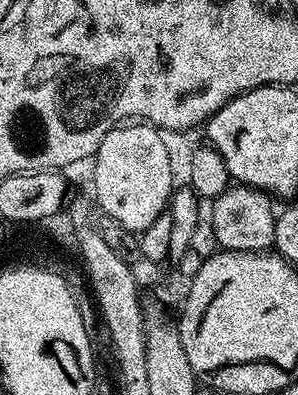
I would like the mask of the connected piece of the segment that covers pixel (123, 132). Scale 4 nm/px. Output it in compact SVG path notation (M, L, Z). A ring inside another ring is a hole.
M121 123L102 138L102 146L98 146L91 165L92 188L96 191L94 200L99 211L137 234L144 232L154 218L163 214L172 199L172 156L163 138L161 129L150 124Z

